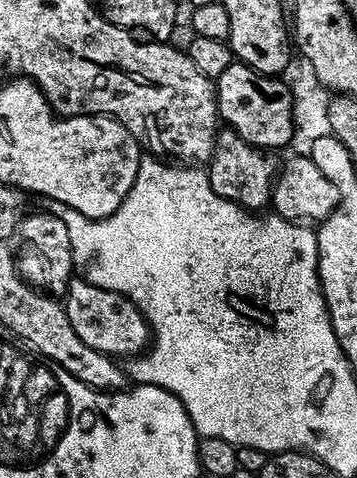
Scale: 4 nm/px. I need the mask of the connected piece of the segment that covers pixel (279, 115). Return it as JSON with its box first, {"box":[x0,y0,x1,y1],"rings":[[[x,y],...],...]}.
{"box":[215,61,292,149],"rings":[[[234,61],[215,79],[216,109],[221,120],[250,145],[261,149],[287,148],[292,137],[292,90],[283,78],[264,75],[246,64]]]}

